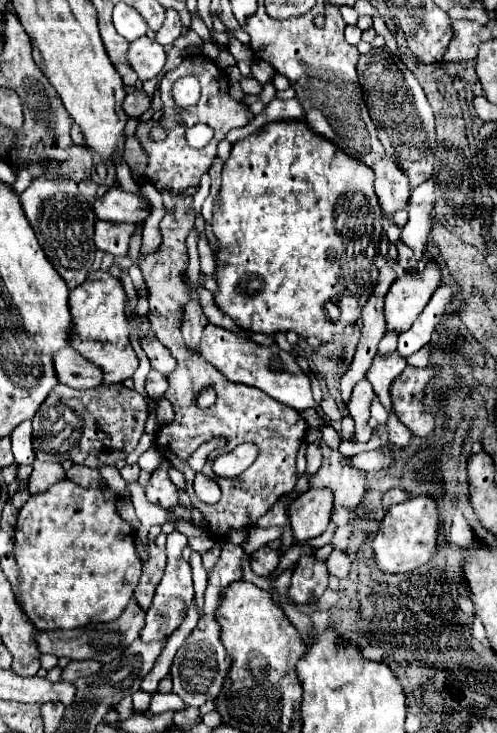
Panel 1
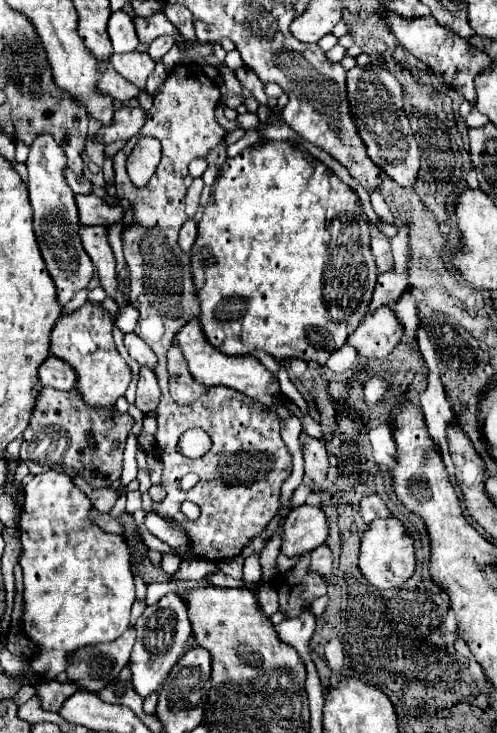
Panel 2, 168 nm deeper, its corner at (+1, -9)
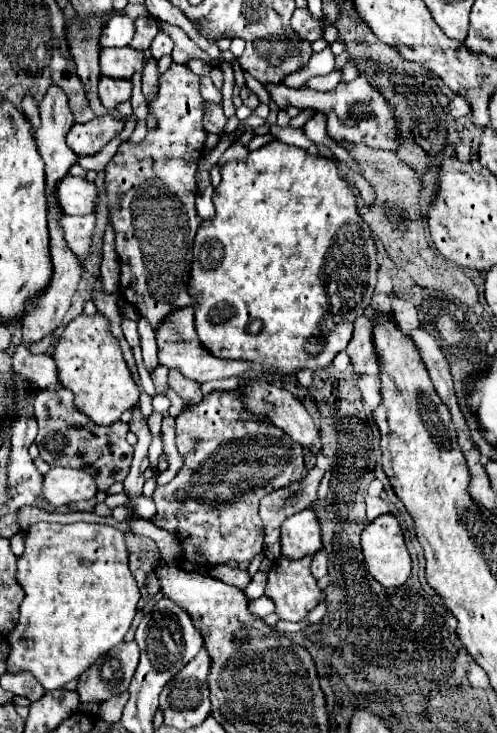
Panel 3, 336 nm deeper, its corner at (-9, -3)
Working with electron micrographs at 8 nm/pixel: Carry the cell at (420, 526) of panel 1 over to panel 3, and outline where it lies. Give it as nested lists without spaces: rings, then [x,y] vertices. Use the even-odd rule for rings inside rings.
[[[384,514],[384,516],[378,516],[376,520],[372,520],[364,528],[360,544],[362,544],[362,554],[364,554],[367,569],[374,576],[376,582],[380,582],[382,586],[392,588],[392,586],[402,586],[408,580],[412,560],[410,560],[410,554],[406,550],[400,524],[396,522],[396,518],[392,514]]]

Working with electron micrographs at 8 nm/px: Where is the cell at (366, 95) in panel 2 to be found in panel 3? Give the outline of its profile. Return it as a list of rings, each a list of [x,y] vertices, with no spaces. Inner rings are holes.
[[[358,76],[356,80],[348,84],[338,84],[330,92],[316,92],[310,88],[290,88],[286,84],[264,84],[268,94],[272,96],[272,102],[278,104],[278,108],[296,106],[296,108],[316,108],[328,116],[328,134],[338,140],[348,140],[352,144],[366,144],[370,148],[382,148],[396,152],[396,126],[392,118],[392,110],[384,102],[382,94],[368,82],[366,76]]]

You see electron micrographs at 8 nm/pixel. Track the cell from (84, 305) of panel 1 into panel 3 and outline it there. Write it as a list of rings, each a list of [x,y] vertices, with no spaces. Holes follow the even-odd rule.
[[[80,314],[66,326],[54,352],[60,386],[74,392],[76,410],[102,426],[110,426],[112,422],[120,420],[120,416],[130,410],[140,396],[132,374],[122,358],[120,344],[110,334],[108,326],[110,324],[102,314]]]

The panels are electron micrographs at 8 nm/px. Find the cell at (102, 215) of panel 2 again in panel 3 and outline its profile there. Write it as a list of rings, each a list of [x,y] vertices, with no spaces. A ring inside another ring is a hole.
[[[66,174],[56,182],[56,202],[60,202],[60,210],[64,210],[64,214],[92,214],[96,198],[96,186],[84,178]]]

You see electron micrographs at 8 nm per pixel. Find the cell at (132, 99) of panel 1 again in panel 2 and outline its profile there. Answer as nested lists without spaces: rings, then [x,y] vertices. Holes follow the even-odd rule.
[[[120,106],[114,112],[114,122],[110,128],[100,128],[98,140],[104,144],[116,142],[116,140],[128,140],[138,134],[142,124],[146,122],[146,112],[142,108],[130,108]]]

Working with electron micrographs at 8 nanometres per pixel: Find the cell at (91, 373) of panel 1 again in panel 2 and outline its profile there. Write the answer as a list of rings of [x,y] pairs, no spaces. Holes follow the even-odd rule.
[[[50,356],[38,368],[38,376],[42,386],[50,386],[56,390],[74,390],[74,384],[76,384],[76,372],[56,356]]]

